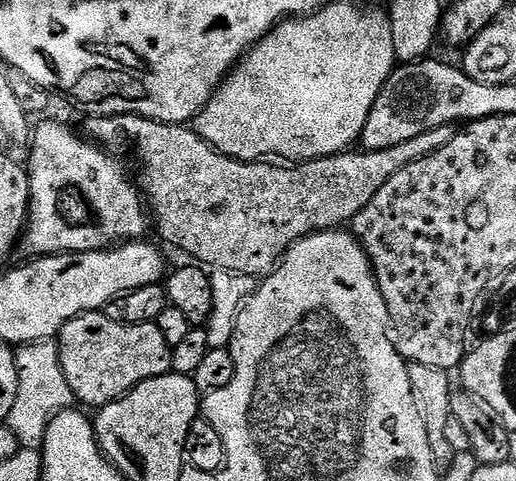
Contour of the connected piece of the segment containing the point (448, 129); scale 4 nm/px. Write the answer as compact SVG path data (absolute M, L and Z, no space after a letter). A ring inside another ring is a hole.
M126 113L125 115L105 115L104 117L88 116L86 136L90 138L94 144L102 147L108 154L120 155L119 153L132 153L135 161L139 164L138 184L141 186L141 192L145 198L145 204L149 210L150 216L153 218L153 225L159 228L159 233L171 245L176 245L183 253L188 253L188 258L194 259L198 264L206 267L208 270L223 270L227 273L243 274L256 279L262 279L275 270L282 257L287 254L287 249L293 243L297 243L301 238L308 237L310 233L323 233L327 229L338 229L346 226L361 211L361 207L365 207L369 203L369 199L373 199L373 195L377 195L377 191L381 191L381 187L385 187L385 183L389 183L389 179L393 179L393 175L397 175L397 171L405 171L405 167L409 167L409 163L417 163L417 159L425 159L425 155L433 155L433 151L441 151L441 147L445 147L445 143L449 143L449 139L453 139L457 129L455 125L446 125L445 127L433 127L433 131L425 131L422 135L417 135L414 139L409 139L405 143L397 143L397 147L385 147L385 151L369 151L363 149L356 151L348 151L345 153L335 153L331 157L322 157L316 161L300 161L298 163L272 163L267 159L257 161L238 161L232 157L227 157L223 153L218 153L212 145L205 143L205 139L201 139L194 128L187 125L170 125L169 123L161 123L154 121L148 117L142 117L136 113Z

